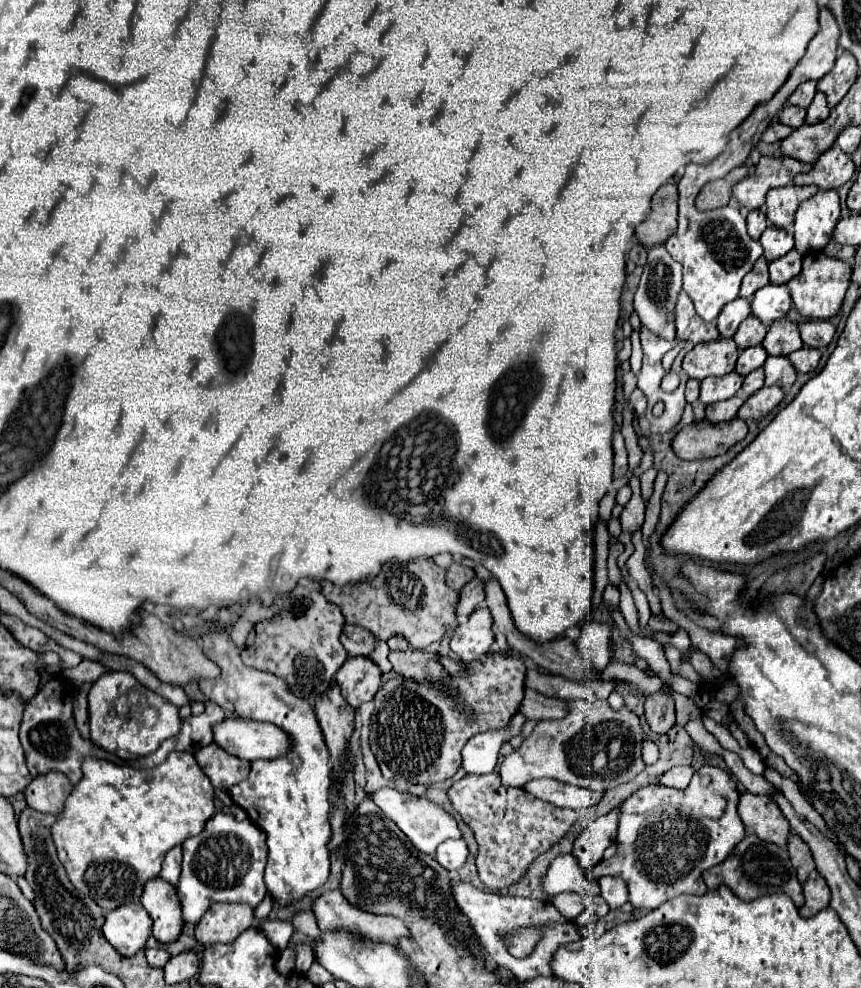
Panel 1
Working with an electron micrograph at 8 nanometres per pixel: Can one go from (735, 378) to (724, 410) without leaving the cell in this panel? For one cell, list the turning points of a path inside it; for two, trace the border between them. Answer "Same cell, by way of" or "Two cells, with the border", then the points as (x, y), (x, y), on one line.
Two cells, with the border (706, 406), (710, 405), (711, 403), (718, 403), (719, 401), (730, 399), (731, 397), (734, 397), (735, 395), (737, 395), (738, 392), (741, 391)

